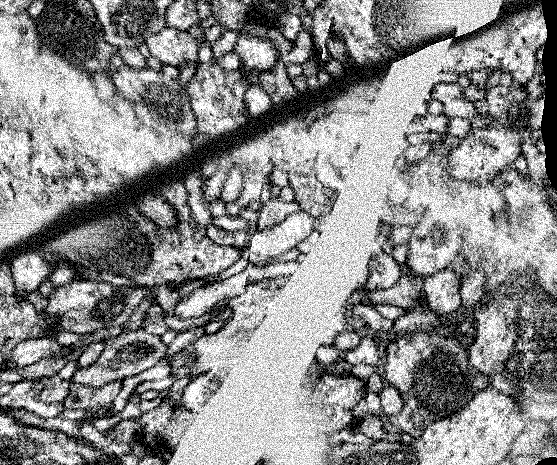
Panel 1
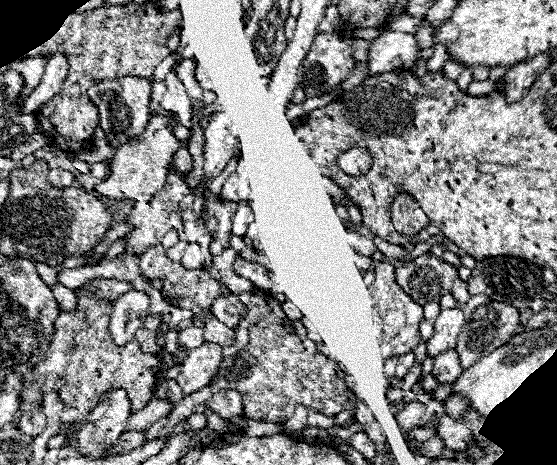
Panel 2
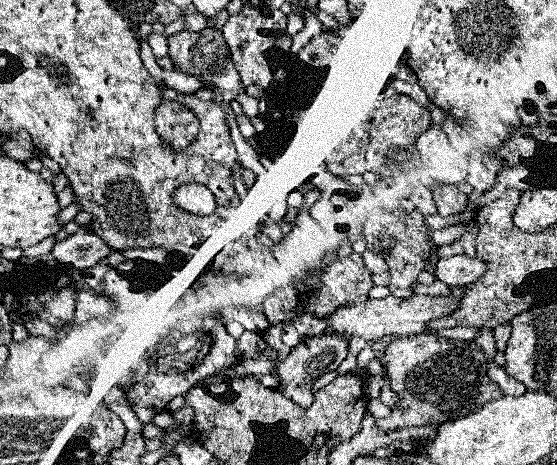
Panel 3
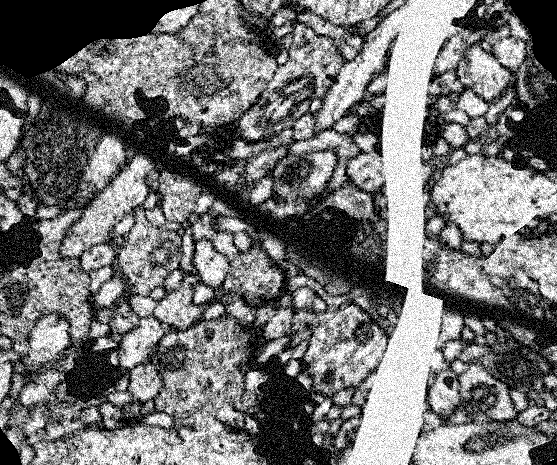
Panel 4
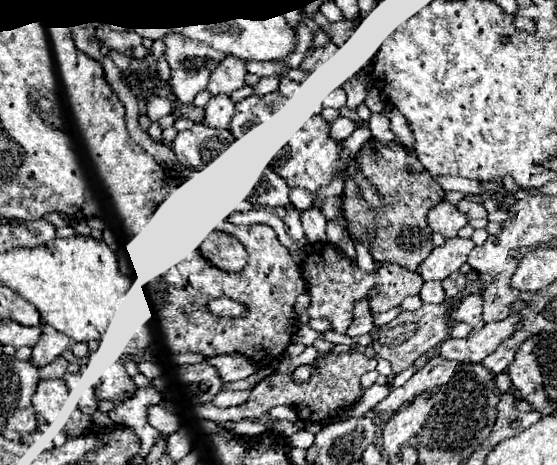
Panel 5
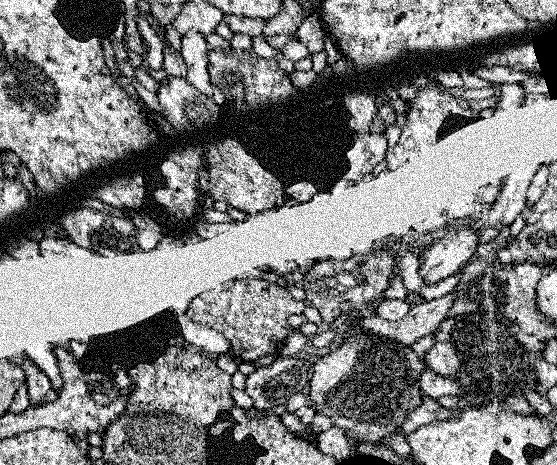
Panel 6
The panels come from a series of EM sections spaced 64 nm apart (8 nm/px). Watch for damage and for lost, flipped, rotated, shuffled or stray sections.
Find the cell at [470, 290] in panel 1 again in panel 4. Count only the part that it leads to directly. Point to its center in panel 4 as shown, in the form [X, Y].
[28, 208]

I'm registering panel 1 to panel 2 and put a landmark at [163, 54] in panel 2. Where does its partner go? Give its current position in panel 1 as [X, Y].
[159, 397]

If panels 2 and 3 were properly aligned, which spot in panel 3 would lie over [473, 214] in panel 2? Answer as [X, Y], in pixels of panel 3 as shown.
[99, 58]

